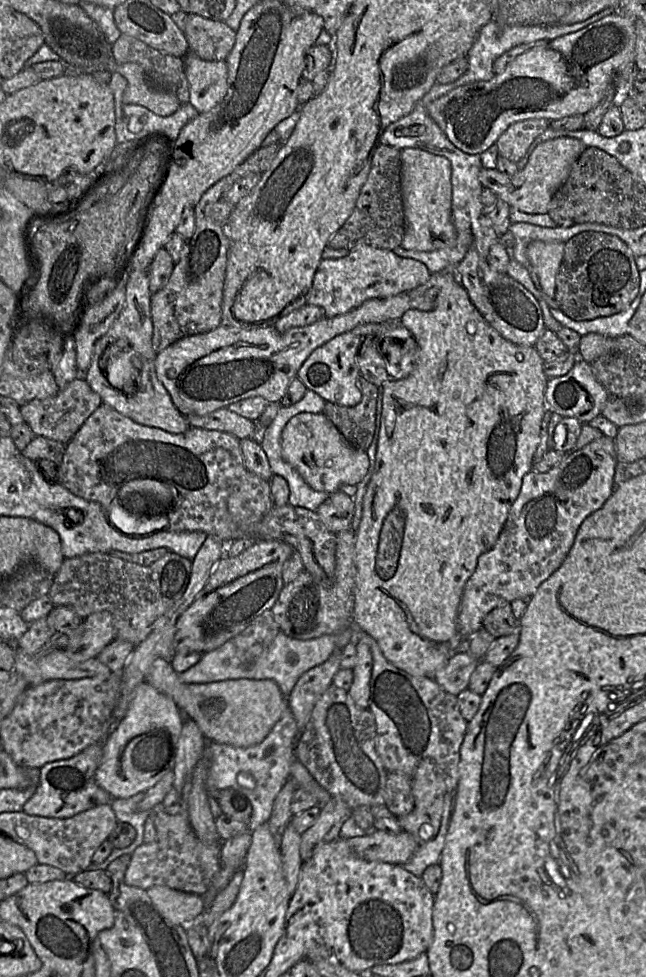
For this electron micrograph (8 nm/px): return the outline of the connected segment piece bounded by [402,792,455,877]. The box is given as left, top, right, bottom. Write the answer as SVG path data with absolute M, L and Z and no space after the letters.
M451 792L450 796L446 796L444 802L444 811L438 834L432 840L418 845L414 855L402 865L403 868L415 876L421 877L428 866L439 864L454 803L454 792Z

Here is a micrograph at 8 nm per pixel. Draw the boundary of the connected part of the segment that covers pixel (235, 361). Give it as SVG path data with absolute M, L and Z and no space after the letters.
M404 292L390 298L369 299L346 314L322 318L313 324L286 331L274 327L229 327L222 323L211 331L184 337L157 353L155 371L184 417L206 415L251 397L277 403L310 354L335 336L362 324L399 321L410 309L430 311L434 306L433 298L410 296Z

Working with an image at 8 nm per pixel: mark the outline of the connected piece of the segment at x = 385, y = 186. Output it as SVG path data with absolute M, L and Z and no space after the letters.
M379 144L371 161L369 175L361 188L355 208L341 228L330 238L328 246L333 249L350 250L360 244L367 244L380 249L394 250L401 246L406 222L404 217L402 192L401 192L401 152L399 149Z

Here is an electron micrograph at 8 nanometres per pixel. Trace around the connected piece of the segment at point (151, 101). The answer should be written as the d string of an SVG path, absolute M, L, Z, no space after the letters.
M125 63L110 66L112 68L109 68L108 72L120 73L127 80L127 87L123 94L124 104L139 104L160 116L170 116L181 107L174 93L151 86L138 64Z

